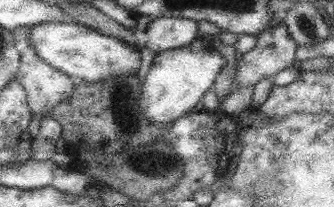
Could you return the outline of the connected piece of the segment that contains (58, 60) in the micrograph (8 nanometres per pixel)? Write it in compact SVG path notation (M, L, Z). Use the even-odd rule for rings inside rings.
M73 22L33 25L29 31L28 42L41 60L45 60L47 64L61 70L75 81L81 80L89 84L125 75L142 76L153 59L153 55L147 54L143 47L129 46L113 36Z

